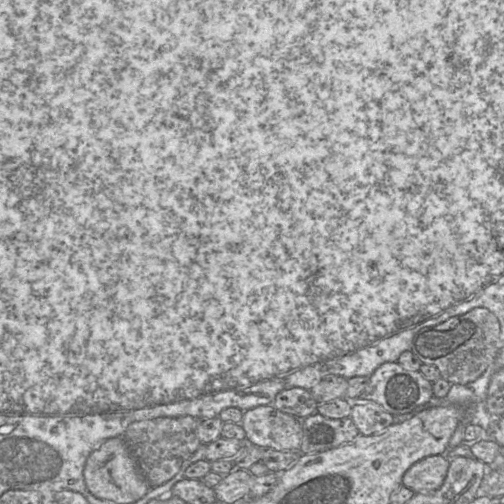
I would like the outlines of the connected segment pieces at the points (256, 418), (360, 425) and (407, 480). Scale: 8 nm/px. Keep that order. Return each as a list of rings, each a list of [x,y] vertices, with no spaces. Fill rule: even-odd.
[[[274,405],[244,411],[241,425],[246,433],[246,443],[262,449],[300,452],[301,420],[278,410]]]
[[[360,397],[357,401],[352,401],[349,417],[361,435],[378,434],[394,423],[394,416],[381,405],[371,400],[363,400]]]
[[[446,454],[428,456],[405,472],[402,484],[414,493],[438,490],[445,481],[449,465],[450,459]]]

